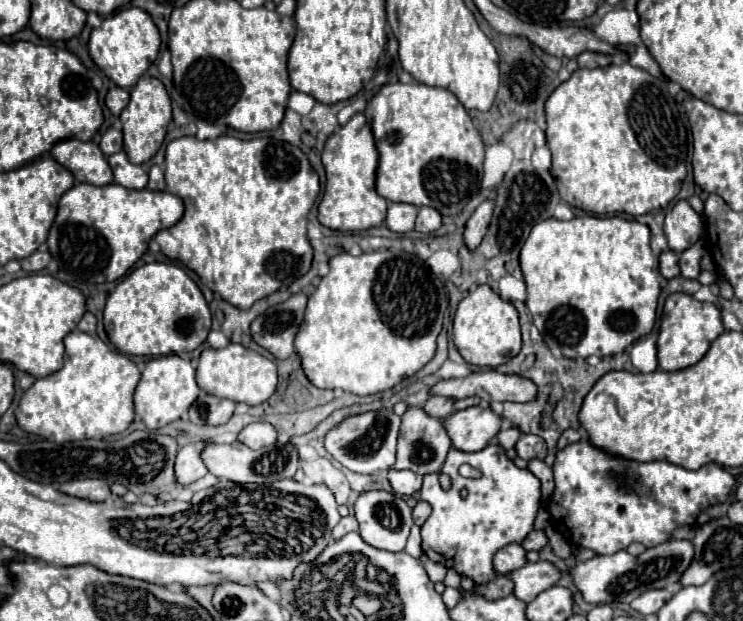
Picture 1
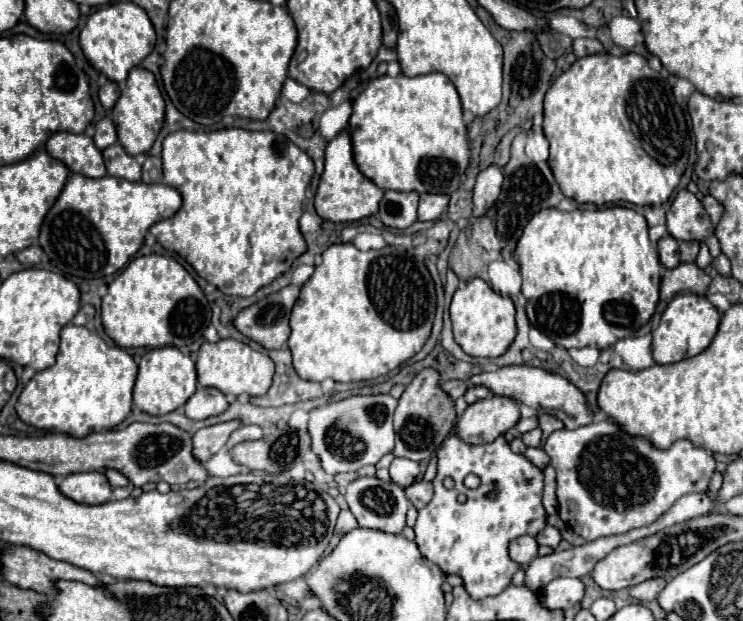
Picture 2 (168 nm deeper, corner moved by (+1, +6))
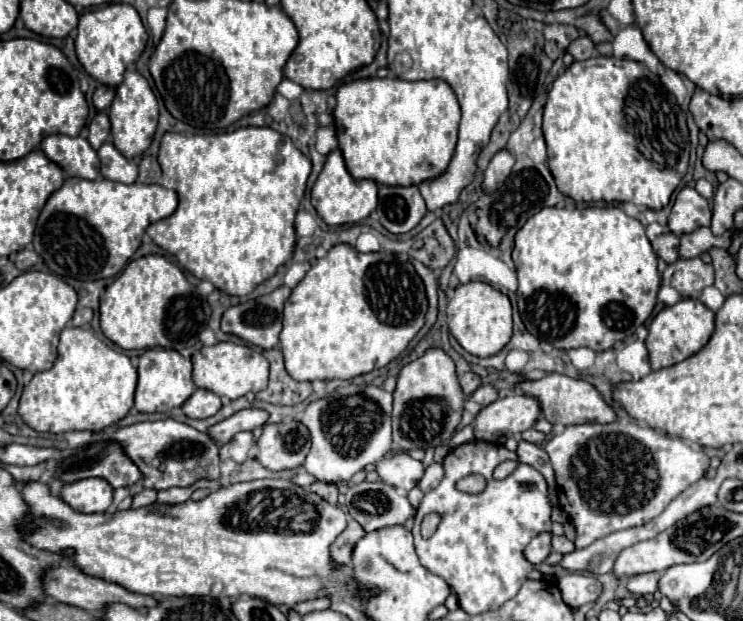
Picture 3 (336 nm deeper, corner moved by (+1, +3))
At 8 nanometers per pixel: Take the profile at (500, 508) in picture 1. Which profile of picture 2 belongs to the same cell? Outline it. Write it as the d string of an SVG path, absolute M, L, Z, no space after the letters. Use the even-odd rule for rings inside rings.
M450 434L436 452L436 458L438 470L432 480L434 496L430 504L418 512L414 526L416 544L422 556L440 566L442 572L458 574L472 598L496 596L510 584L512 574L520 568L508 556L510 540L522 534L536 536L546 524L542 506L542 470L530 464L526 456L514 454L504 436L498 436L490 444L474 446L464 444L458 436ZM470 472L480 478L476 490L462 484ZM446 476L454 478L454 490L442 486ZM460 492L468 496L464 504L456 500ZM490 494L494 494L494 498Z

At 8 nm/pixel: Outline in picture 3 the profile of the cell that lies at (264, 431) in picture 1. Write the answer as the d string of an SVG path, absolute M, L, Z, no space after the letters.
M242 431L242 433L234 435L228 443L224 443L220 447L220 461L228 461L230 459L230 461L236 461L236 463L242 463L252 453L252 445L254 445L252 433Z

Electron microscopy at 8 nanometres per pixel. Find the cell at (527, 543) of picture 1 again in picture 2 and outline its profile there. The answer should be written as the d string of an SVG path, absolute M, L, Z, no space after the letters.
M546 524L544 530L538 532L534 538L538 540L538 544L546 544L546 546L550 546L550 548L556 548L556 546L560 544L560 540L562 540L560 532L558 532L554 526L550 526L550 524Z

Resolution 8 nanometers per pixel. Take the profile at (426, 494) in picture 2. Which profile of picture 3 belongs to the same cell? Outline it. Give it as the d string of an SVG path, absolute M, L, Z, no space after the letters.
M432 463L430 467L426 467L426 473L424 473L424 477L420 479L418 487L420 487L424 493L428 493L428 491L432 491L432 489L442 481L442 475L444 475L442 465L440 465L440 463Z

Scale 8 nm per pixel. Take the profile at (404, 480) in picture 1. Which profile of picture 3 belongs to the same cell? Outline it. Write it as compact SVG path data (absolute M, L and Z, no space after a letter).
M408 451L398 453L398 455L386 455L376 463L376 473L380 481L390 483L392 487L410 491L412 487L418 485L418 479L424 475L424 465L422 461L416 461L410 457Z

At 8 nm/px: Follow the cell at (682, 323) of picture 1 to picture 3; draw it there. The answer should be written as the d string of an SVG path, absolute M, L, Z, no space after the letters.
M682 299L676 305L664 307L648 327L646 347L648 347L650 367L656 371L688 359L708 343L712 333L714 333L714 313L698 299Z

